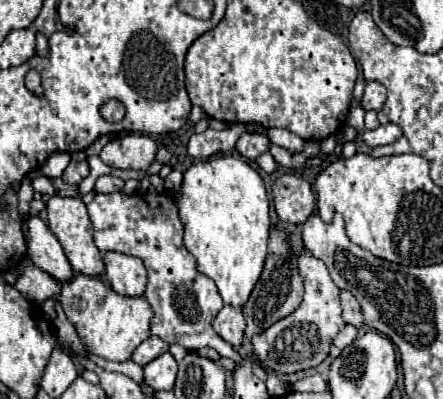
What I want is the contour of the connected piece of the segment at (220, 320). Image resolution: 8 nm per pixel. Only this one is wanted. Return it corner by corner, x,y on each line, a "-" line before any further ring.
225,305
217,313
217,317
213,321
213,329
227,343
231,343
233,347
239,347
245,341
245,317
243,317
243,311
239,307

